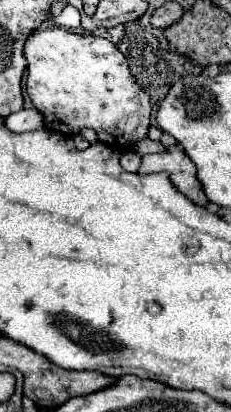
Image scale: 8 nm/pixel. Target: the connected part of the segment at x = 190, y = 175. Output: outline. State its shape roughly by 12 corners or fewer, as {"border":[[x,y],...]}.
{"border":[[174,144],[142,156],[138,174],[168,172],[190,202],[208,200],[196,182],[196,166]]}

